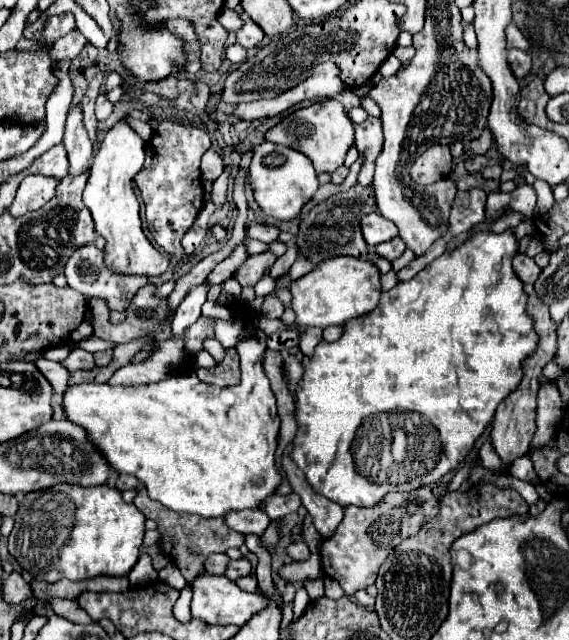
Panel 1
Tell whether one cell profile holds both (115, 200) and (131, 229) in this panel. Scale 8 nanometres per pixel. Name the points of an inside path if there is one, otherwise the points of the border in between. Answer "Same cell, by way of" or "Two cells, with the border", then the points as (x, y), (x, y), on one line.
Same cell, by way of (119, 217)

